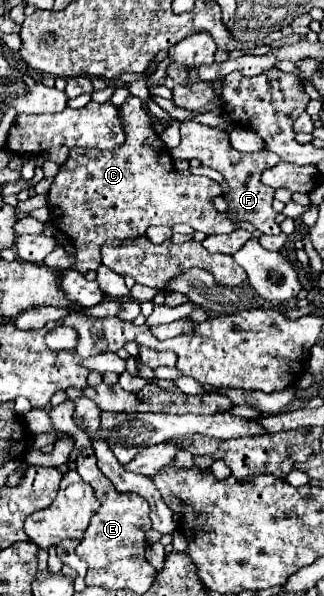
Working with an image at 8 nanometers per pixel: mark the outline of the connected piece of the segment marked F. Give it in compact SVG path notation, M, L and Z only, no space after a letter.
M182 121L180 125L180 144L170 150L175 160L198 159L204 167L212 167L218 173L222 173L224 181L228 183L228 191L224 193L224 199L228 203L228 217L236 223L248 221L252 223L260 233L264 235L280 235L280 223L276 221L276 211L272 209L274 201L274 189L266 187L260 181L260 175L264 169L274 167L280 163L280 157L272 155L270 151L258 151L258 153L242 153L236 151L230 143L230 137L226 131L196 123L196 121Z

